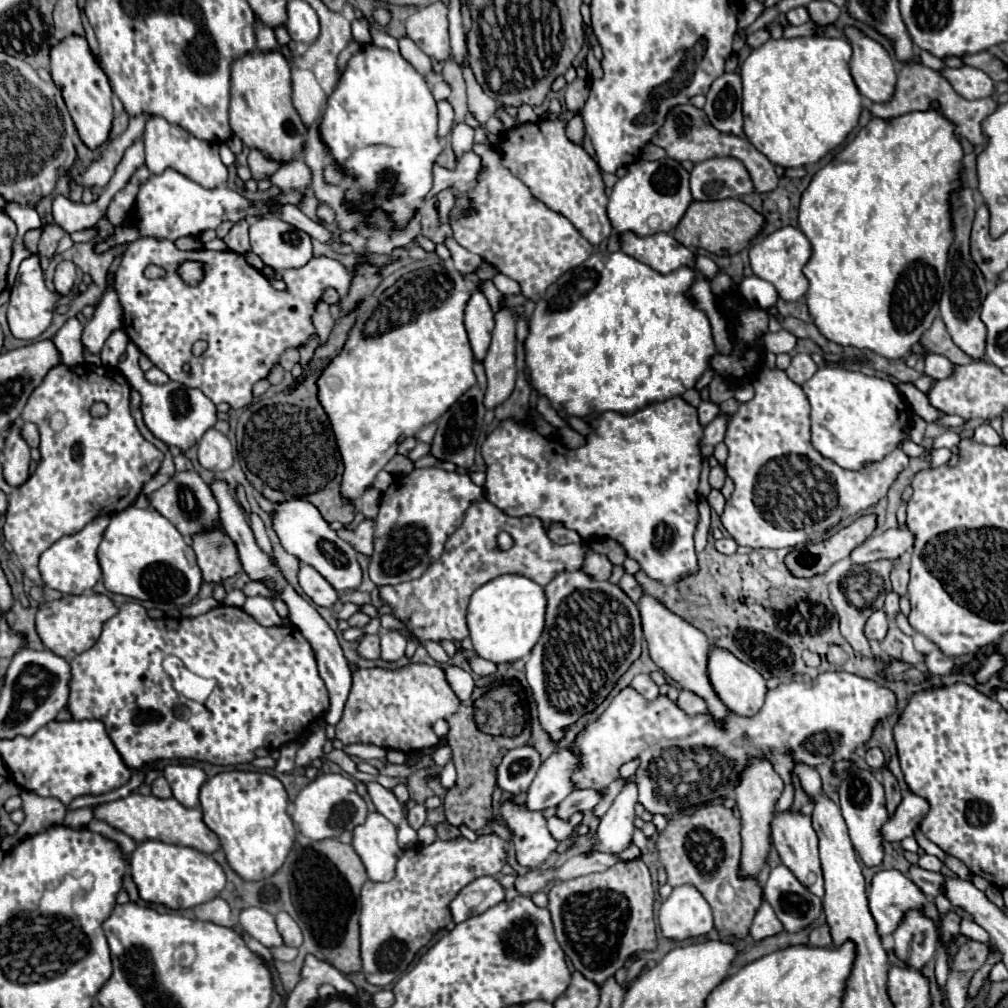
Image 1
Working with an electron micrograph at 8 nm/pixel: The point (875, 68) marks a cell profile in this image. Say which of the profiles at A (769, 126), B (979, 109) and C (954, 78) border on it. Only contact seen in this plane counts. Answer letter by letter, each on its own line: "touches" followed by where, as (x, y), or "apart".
A: touches (851, 72)
B: touches (893, 93)
C: apart

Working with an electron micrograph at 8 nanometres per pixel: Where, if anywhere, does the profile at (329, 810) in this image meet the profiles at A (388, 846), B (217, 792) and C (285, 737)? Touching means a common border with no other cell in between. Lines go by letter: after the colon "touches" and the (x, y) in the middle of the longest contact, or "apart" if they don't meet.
A: touches (360, 823)
B: touches (293, 822)
C: apart

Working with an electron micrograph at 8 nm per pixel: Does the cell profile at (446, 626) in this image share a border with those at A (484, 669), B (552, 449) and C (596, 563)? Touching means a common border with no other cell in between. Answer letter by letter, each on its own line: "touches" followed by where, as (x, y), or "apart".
A: apart
B: touches (516, 516)
C: touches (585, 558)

